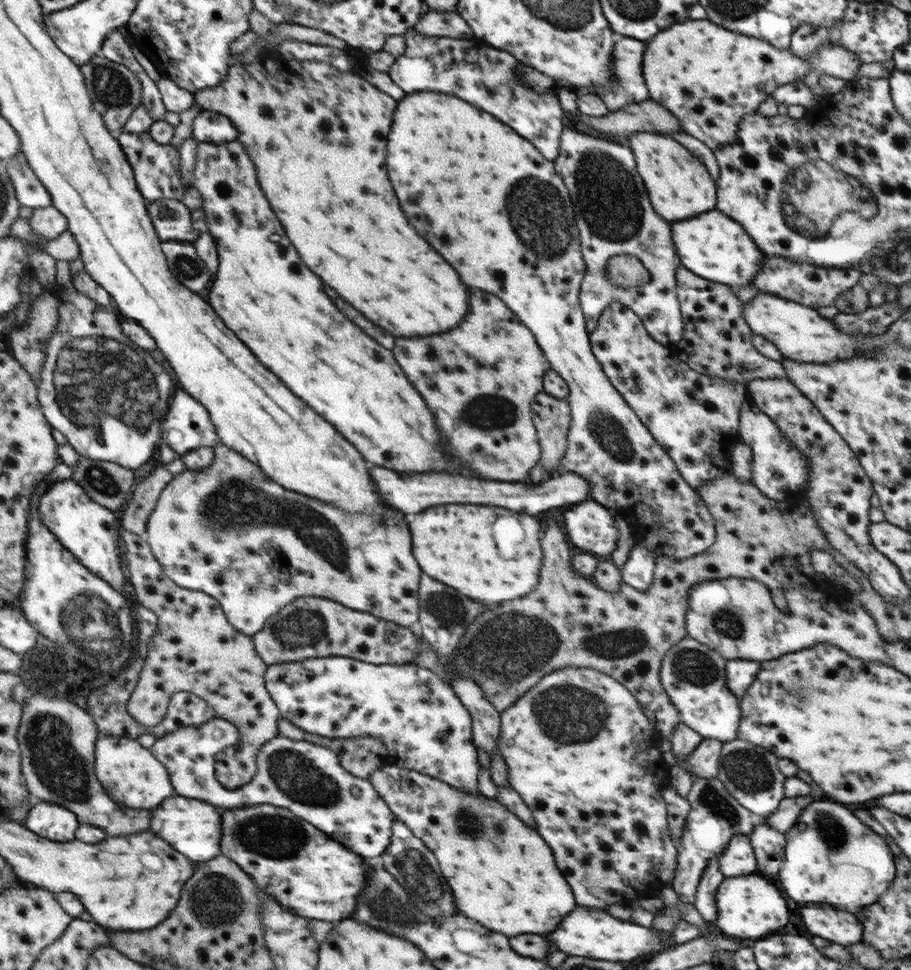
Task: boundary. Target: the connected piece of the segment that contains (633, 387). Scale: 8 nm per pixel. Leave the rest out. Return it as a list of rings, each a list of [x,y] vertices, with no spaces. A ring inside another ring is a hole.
[[[621,302],[603,310],[591,341],[612,386],[674,461],[686,483],[698,488],[732,472],[733,450],[742,443],[740,409],[748,398],[746,386],[692,370],[674,356],[672,347],[656,342],[643,319]]]

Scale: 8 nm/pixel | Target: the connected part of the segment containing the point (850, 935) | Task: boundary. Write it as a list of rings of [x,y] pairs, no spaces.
[[[821,903],[802,905],[800,912],[808,932],[816,937],[833,941],[845,948],[862,942],[864,926],[854,914]]]

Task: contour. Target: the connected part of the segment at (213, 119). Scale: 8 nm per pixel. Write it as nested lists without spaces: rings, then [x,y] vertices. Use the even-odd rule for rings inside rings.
[[[204,109],[195,120],[195,137],[204,143],[227,144],[239,140],[241,132],[228,115]]]

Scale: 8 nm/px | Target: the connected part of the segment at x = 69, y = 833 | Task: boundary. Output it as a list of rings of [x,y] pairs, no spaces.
[[[38,801],[31,810],[27,826],[42,836],[58,842],[76,840],[80,828],[78,814],[66,807],[46,801]]]

